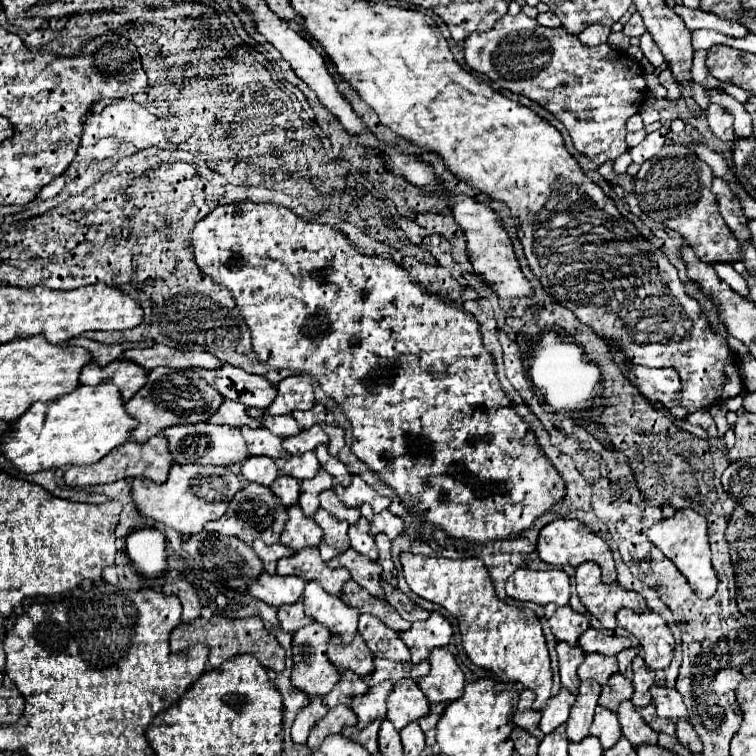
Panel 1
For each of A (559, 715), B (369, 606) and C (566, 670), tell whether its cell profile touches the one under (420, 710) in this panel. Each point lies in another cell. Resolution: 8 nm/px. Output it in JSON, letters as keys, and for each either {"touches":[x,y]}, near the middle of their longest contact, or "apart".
{"A":"apart","B":"apart","C":"apart"}

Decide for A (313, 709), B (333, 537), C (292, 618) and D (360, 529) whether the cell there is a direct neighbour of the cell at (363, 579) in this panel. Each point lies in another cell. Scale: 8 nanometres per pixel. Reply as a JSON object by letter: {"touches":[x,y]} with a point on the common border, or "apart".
{"A":"apart","B":{"touches":[338,553]},"C":"apart","D":{"touches":[363,555]}}

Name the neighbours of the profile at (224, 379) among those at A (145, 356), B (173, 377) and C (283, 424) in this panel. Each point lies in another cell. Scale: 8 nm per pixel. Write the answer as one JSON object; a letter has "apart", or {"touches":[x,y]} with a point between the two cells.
{"A":{"touches":[208,368]},"B":{"touches":[209,384]},"C":{"touches":[256,408]}}

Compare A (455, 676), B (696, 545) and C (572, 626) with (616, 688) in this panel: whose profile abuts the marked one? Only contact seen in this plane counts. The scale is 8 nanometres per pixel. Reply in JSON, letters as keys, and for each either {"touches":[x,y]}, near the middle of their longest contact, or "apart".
{"A":"apart","B":"apart","C":"apart"}

